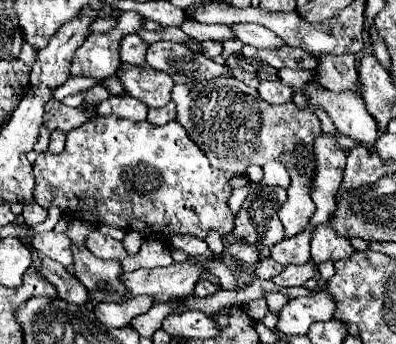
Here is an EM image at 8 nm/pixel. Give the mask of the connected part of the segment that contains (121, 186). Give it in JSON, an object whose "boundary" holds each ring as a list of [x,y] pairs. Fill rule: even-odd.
{"boundary":[[[97,117],[85,121],[81,127],[67,135],[67,143],[61,155],[41,153],[33,163],[37,185],[33,191],[35,201],[41,207],[55,203],[63,215],[73,219],[85,219],[89,223],[115,225],[125,231],[139,231],[144,240],[169,241],[173,235],[195,235],[205,239],[209,229],[217,229],[221,237],[229,237],[233,231],[233,215],[227,207],[231,195],[229,179],[234,174],[211,167],[205,153],[193,145],[187,131],[173,119],[167,125],[151,125],[149,121],[125,121],[115,117]]]}

